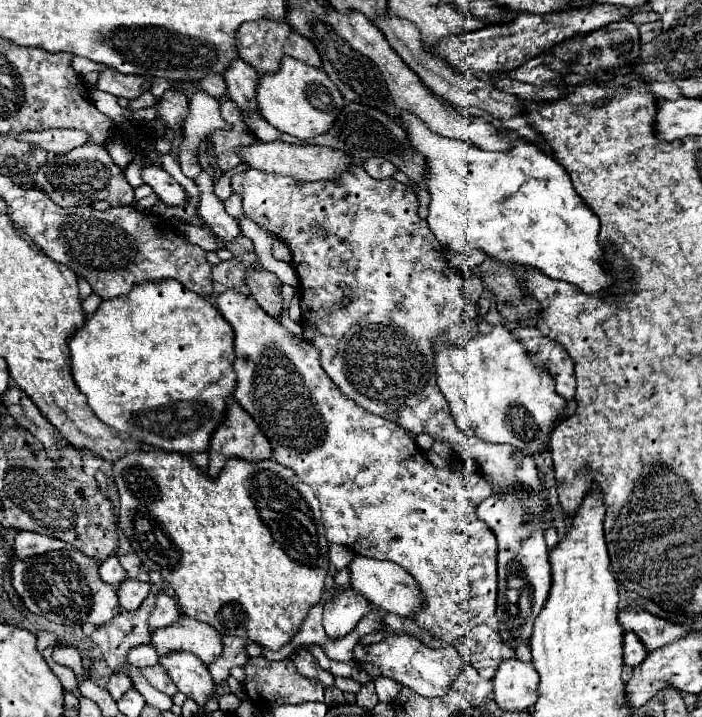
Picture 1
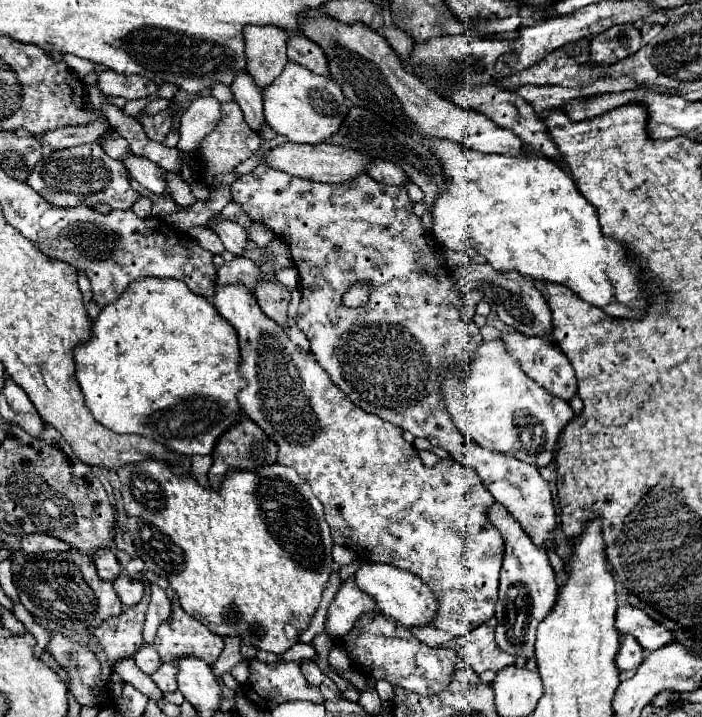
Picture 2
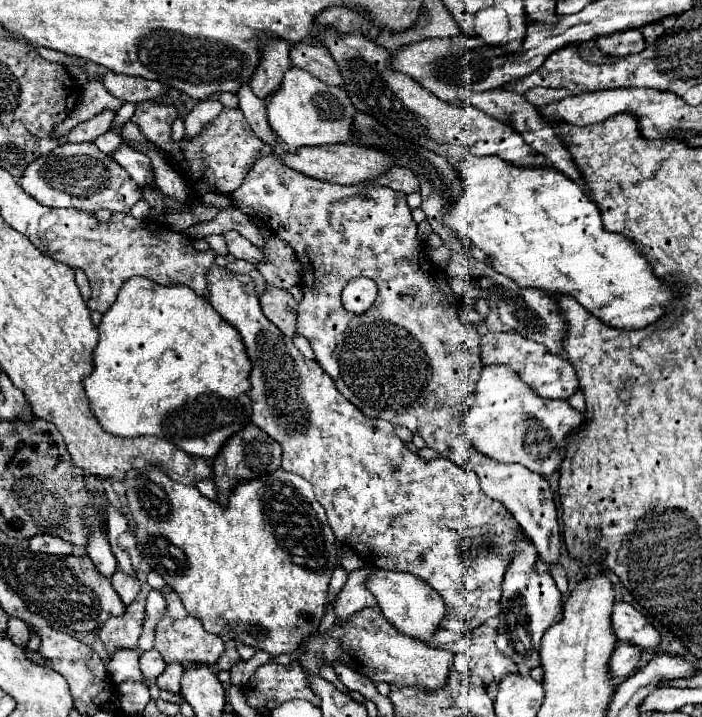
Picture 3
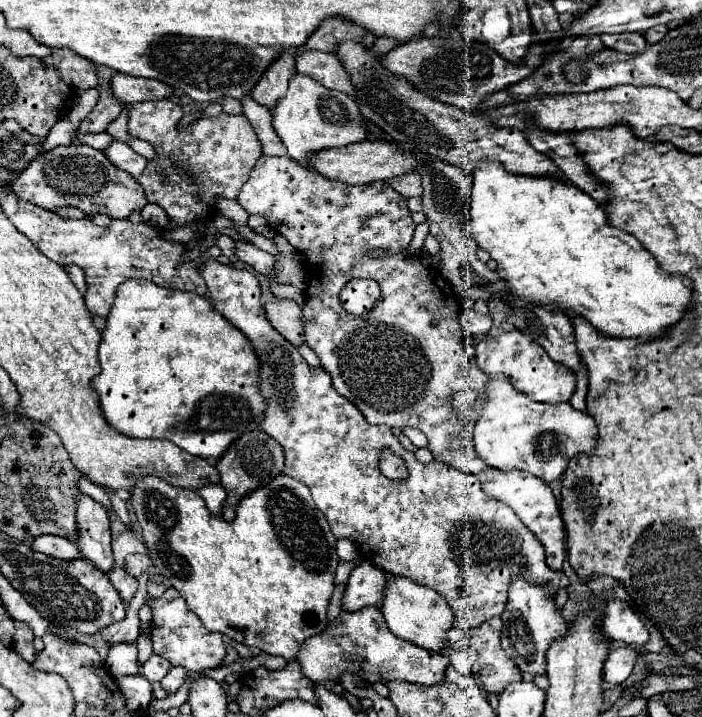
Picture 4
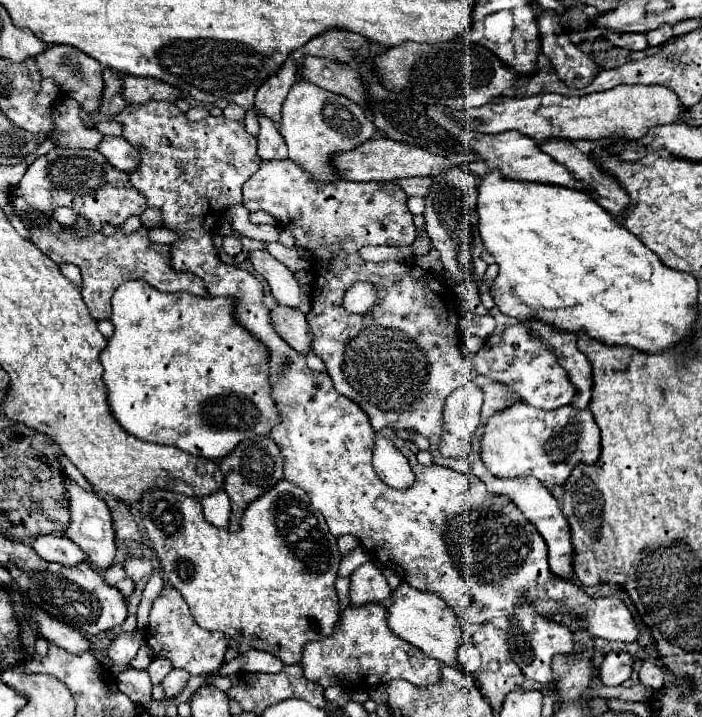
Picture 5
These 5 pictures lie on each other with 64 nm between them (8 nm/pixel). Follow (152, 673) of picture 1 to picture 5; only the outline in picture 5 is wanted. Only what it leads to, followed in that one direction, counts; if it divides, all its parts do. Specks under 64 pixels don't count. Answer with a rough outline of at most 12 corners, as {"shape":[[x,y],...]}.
{"shape":[[174,670],[162,682],[168,698],[184,690],[190,674]]}

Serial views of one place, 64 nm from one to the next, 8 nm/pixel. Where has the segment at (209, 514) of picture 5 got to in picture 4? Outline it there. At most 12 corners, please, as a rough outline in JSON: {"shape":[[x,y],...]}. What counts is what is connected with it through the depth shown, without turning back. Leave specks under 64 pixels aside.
{"shape":[[220,484],[198,494],[212,514],[222,516],[226,492]]}

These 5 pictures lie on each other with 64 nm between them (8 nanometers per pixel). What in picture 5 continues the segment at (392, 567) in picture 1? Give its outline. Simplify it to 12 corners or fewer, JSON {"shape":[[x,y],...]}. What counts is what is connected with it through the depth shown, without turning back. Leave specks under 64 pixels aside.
{"shape":[[402,582],[388,608],[396,636],[460,666],[464,626],[432,592]]}

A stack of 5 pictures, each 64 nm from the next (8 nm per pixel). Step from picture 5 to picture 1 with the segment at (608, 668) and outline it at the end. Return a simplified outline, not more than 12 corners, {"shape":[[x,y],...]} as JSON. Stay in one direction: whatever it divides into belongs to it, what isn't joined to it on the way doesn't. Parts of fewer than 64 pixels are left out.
{"shape":[[634,632],[624,634],[624,664],[634,668],[646,648]]}

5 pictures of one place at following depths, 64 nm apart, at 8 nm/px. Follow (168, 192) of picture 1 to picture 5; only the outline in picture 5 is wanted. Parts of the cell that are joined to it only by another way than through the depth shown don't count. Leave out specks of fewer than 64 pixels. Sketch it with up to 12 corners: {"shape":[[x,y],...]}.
{"shape":[[104,136],[96,150],[118,170],[138,166],[136,148]]}

